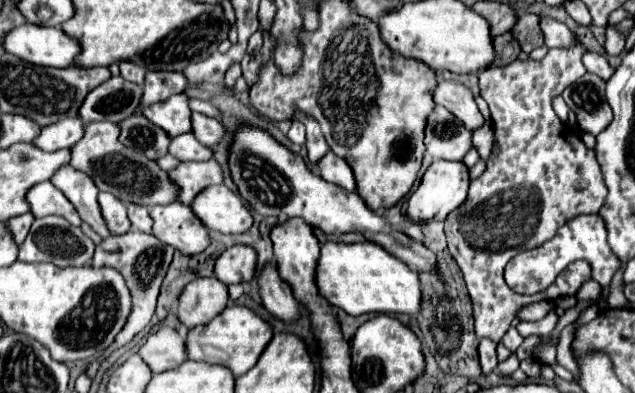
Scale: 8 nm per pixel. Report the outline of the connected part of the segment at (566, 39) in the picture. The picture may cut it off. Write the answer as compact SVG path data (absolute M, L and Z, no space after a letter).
M544 18L540 20L542 24L542 32L544 32L544 38L546 38L546 46L548 48L570 48L572 44L576 44L576 34L562 22L554 20L554 18Z

